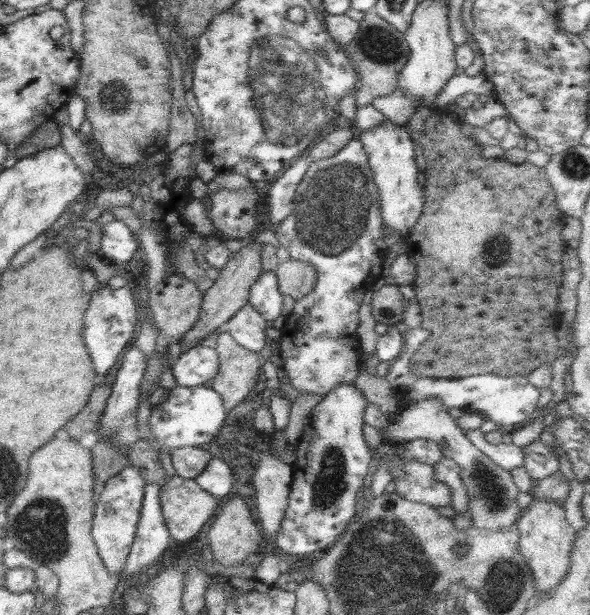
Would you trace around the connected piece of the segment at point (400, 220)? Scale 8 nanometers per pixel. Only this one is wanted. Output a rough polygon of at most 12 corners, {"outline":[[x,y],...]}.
{"outline":[[362,131],[381,220],[404,237],[425,205],[410,134]]}

